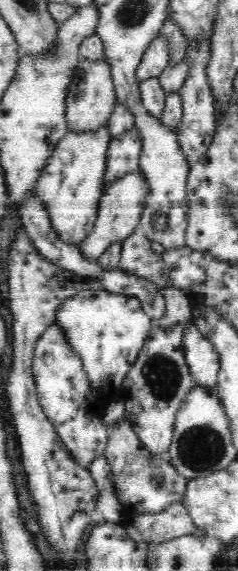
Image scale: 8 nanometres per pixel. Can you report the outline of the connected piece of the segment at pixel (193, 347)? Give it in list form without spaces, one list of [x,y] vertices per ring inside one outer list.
[[[187,324],[181,333],[181,349],[188,373],[193,379],[193,387],[215,389],[221,366],[218,352],[193,324]]]

